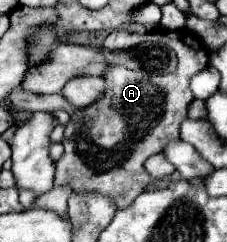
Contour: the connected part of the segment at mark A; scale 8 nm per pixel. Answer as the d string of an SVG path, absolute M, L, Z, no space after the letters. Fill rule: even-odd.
M114 30L106 36L102 48L106 48L110 52L122 52L122 50L130 50L132 46L138 46L148 40L158 40L176 52L176 56L178 56L176 72L174 74L160 74L160 76L152 78L148 74L142 74L140 70L136 72L136 70L128 70L124 66L110 64L104 74L104 82L106 82L104 94L94 104L76 110L64 128L64 140L62 140L64 154L56 162L58 174L56 174L54 186L70 184L72 190L104 192L106 196L112 196L116 200L118 208L128 208L136 200L136 196L140 196L142 192L148 190L150 184L156 184L160 180L168 180L168 176L166 178L152 178L146 172L144 162L152 154L158 154L160 150L164 150L164 146L168 142L180 140L180 124L184 122L188 106L194 100L194 94L190 90L190 78L208 66L208 52L196 34L192 34L192 32L166 32L166 30L154 30L154 32L146 32L146 34L132 34L128 30ZM128 126L140 126L140 138L130 136Z

